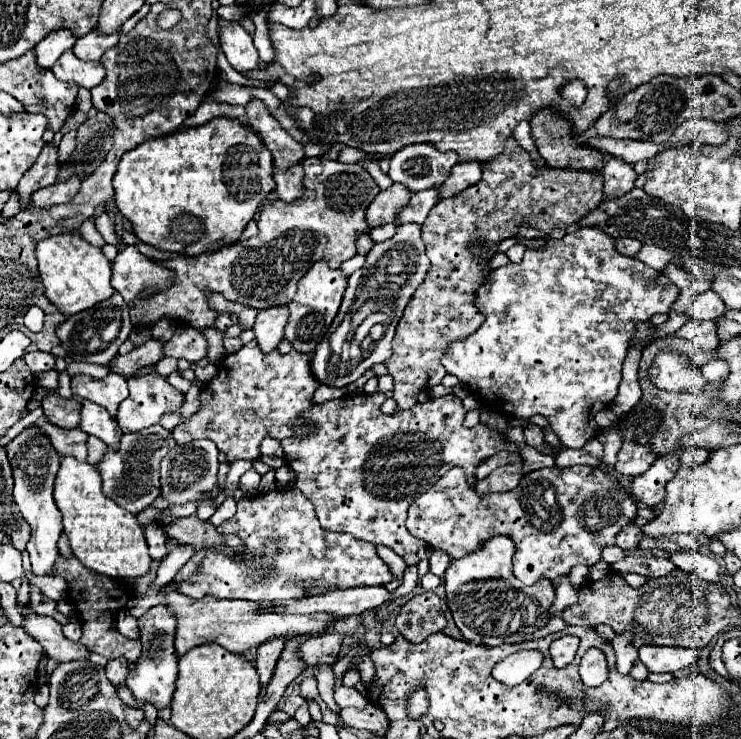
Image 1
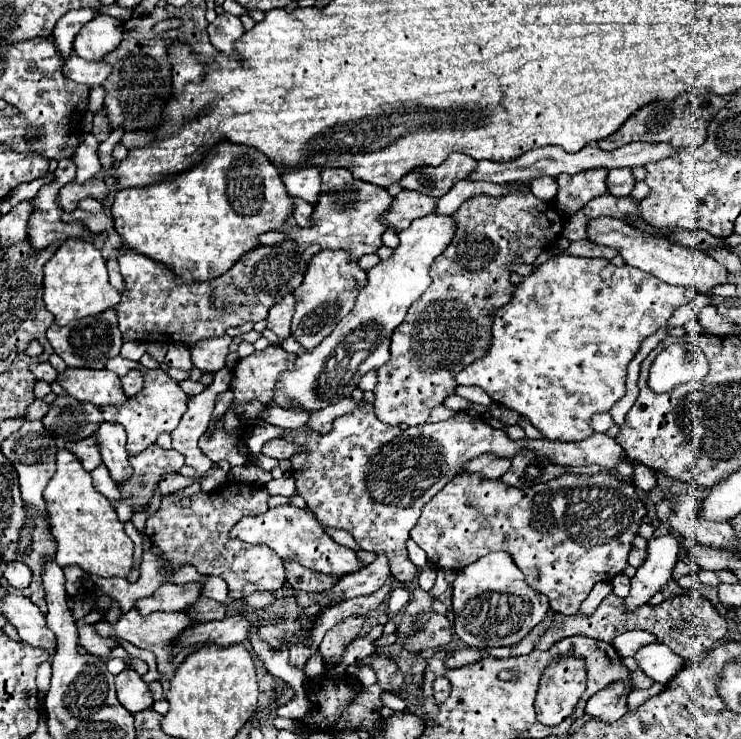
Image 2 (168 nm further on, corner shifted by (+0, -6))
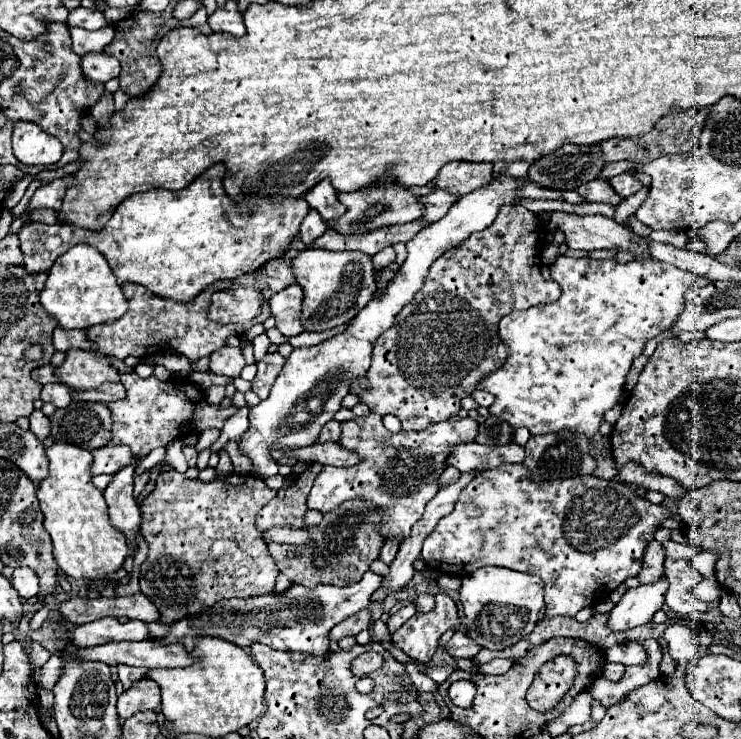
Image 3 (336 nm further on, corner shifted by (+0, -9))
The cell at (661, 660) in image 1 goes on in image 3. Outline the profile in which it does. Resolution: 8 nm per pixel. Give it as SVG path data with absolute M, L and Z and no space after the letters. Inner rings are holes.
M623 642L607 650L607 660L631 666L631 664L643 664L647 660L647 654L639 642Z

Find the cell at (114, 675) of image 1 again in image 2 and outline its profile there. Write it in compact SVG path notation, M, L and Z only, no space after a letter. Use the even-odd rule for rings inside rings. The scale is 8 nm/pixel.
M123 669L115 677L115 687L117 687L119 703L129 713L137 713L137 711L149 709L153 705L153 697L151 697L147 683L133 669Z

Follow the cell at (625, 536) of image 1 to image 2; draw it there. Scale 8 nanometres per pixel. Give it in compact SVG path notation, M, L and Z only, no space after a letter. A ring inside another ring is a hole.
M639 535L635 537L635 541L631 545L631 553L629 553L629 565L639 567L643 563L643 559L645 559L645 543L647 543L647 539L643 539Z

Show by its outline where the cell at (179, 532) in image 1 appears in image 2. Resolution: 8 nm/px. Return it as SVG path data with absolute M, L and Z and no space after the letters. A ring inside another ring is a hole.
M225 483L211 493L197 493L191 497L191 507L183 509L179 499L167 495L157 513L147 519L145 535L153 545L165 553L173 567L191 563L201 575L217 575L229 585L229 597L241 599L253 591L277 591L285 585L283 561L267 545L249 545L229 539L231 527L245 515L259 515L267 511L269 493L263 487L247 483ZM173 511L177 515L173 517Z

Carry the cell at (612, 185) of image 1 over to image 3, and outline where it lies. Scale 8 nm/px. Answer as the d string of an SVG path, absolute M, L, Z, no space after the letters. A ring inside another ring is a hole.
M619 174L619 176L611 178L609 182L617 190L617 194L621 194L623 198L627 198L627 196L631 196L643 188L643 184L633 174Z

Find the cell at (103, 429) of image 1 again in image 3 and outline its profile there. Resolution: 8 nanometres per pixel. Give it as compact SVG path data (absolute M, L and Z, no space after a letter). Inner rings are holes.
M133 466L123 468L113 476L113 482L105 488L105 500L109 504L109 520L115 530L127 538L127 546L133 552L139 550L139 526L141 512L133 498Z

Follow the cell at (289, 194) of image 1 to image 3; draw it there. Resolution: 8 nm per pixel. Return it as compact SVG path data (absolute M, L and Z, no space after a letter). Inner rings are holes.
M311 210L311 212L305 216L303 224L301 224L301 240L305 242L305 246L309 246L309 244L313 244L319 236L323 236L325 230L327 230L327 224L325 224L323 218L319 216L319 212L317 212L317 210Z

